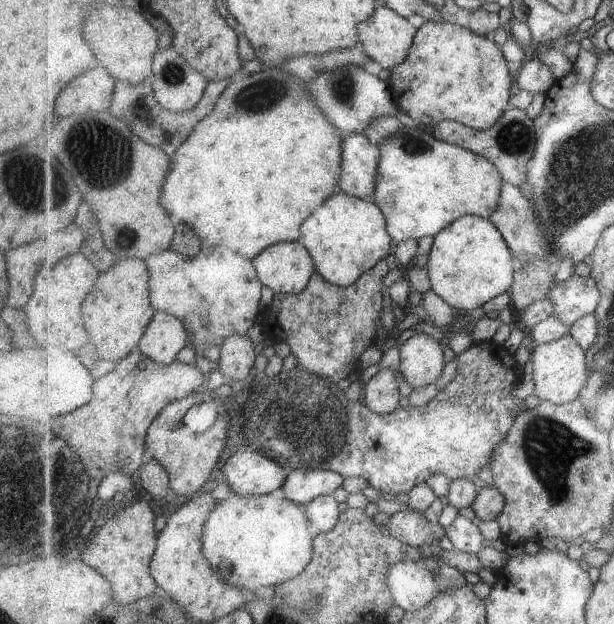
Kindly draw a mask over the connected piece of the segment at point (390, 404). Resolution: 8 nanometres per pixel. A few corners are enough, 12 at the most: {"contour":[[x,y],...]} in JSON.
{"contour":[[381,369],[362,386],[373,411],[391,414],[404,404],[395,370]]}

